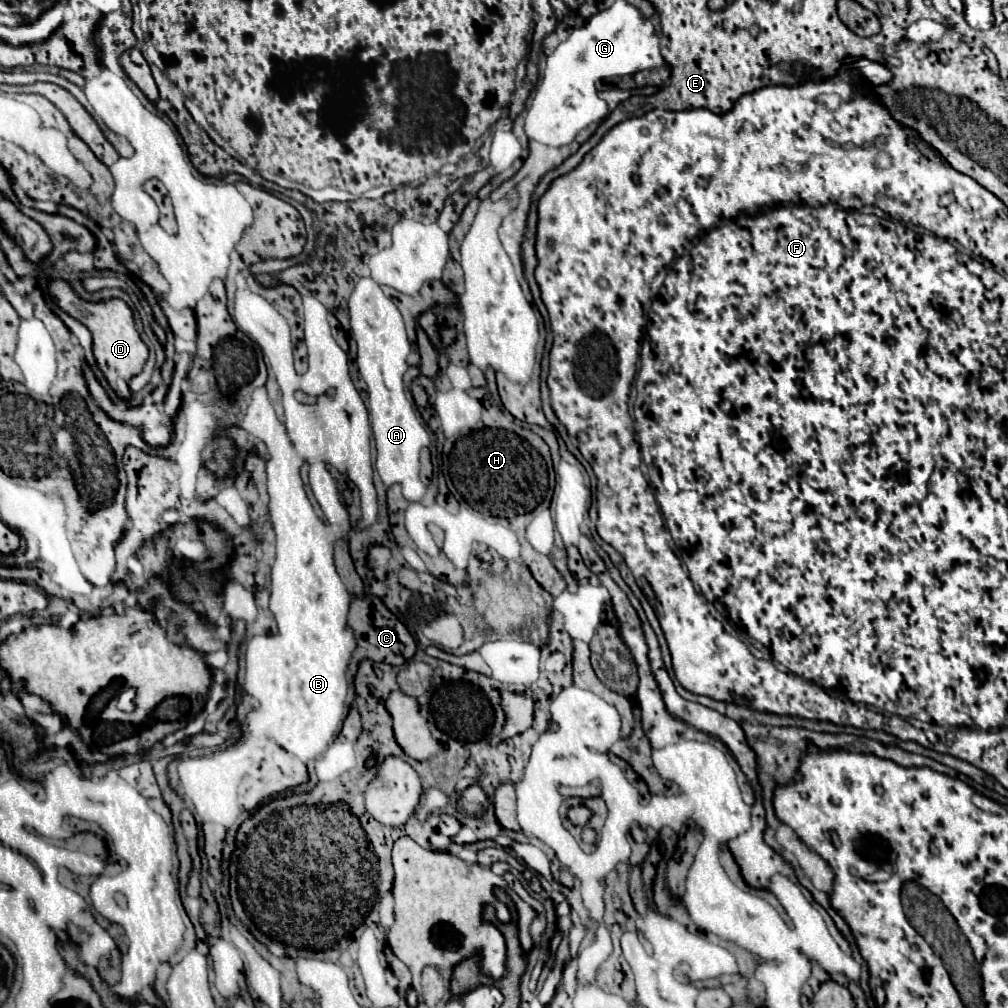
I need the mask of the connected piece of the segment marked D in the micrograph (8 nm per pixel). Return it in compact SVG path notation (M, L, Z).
M62 278L50 280L48 290L56 298L58 306L64 312L68 312L72 318L80 320L92 332L94 356L96 356L96 362L98 362L100 370L104 372L110 386L118 392L118 396L128 400L132 396L132 392L128 388L128 380L142 370L142 366L144 366L144 362L148 358L148 348L146 348L146 344L142 342L142 338L140 338L140 334L136 330L132 310L128 308L128 304L124 300L120 300L120 298L110 298L110 300L100 300L100 302L82 300L74 292L70 282L66 282Z

